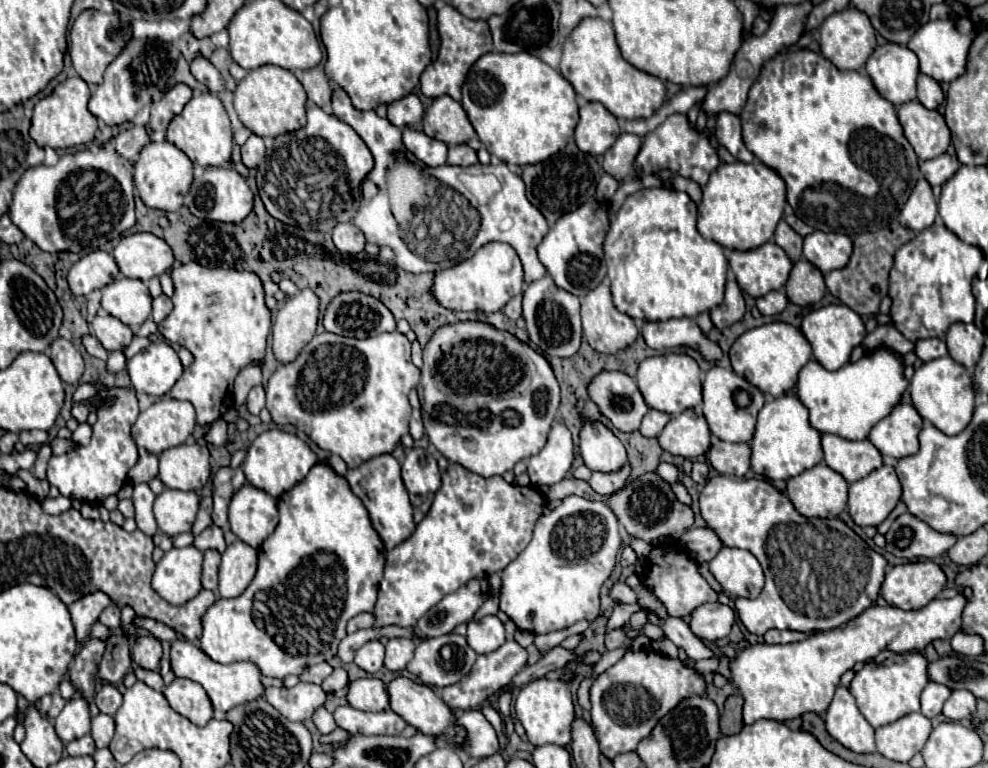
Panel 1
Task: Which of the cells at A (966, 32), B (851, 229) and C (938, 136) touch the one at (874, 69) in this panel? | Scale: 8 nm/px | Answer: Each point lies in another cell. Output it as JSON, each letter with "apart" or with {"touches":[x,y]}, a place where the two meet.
{"A":{"touches":[915,55]},"B":{"touches":[877,89]},"C":{"touches":[906,101]}}

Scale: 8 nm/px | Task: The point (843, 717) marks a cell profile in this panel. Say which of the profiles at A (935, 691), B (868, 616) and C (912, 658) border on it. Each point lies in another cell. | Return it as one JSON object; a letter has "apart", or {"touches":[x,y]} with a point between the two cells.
{"A":"apart","B":{"touches":[831,700]},"C":{"touches":[859,709]}}

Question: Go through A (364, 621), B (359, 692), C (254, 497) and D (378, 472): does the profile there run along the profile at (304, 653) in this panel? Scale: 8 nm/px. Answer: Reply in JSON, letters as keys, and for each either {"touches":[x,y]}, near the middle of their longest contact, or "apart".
{"A":{"touches":[356,615]},"B":"apart","C":{"touches":[275,526]},"D":{"touches":[367,512]}}

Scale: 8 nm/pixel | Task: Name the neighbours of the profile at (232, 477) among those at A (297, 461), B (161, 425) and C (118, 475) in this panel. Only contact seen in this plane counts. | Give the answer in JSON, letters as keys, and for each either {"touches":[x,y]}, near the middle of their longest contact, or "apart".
{"A":{"touches":[244,474]},"B":"apart","C":"apart"}

